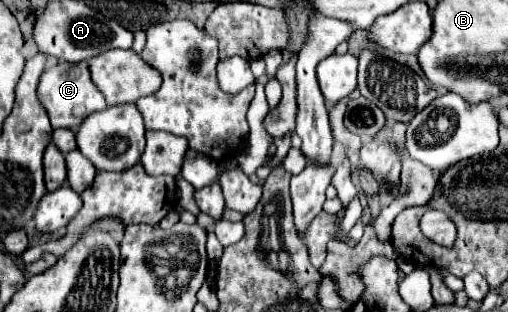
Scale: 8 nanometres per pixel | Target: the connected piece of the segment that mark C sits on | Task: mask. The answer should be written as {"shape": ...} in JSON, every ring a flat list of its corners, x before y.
{"shape":[[59,61,55,67,45,69,43,75,41,75,41,79,39,79,37,97,43,103,43,107,47,109,53,129,65,127,65,129,75,131,79,125,69,125,69,123,81,123,91,113,103,111,107,107,105,99,103,99,103,93,93,85,93,81,89,77,87,61,83,61,83,63,65,63,65,61]]}

